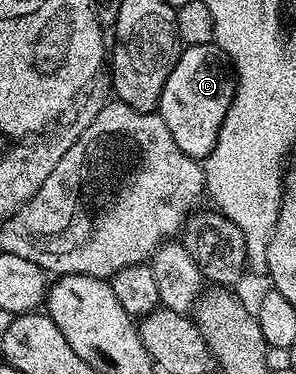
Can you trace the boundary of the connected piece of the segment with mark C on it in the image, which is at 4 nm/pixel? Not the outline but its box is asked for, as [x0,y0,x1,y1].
[157,42,235,161]

